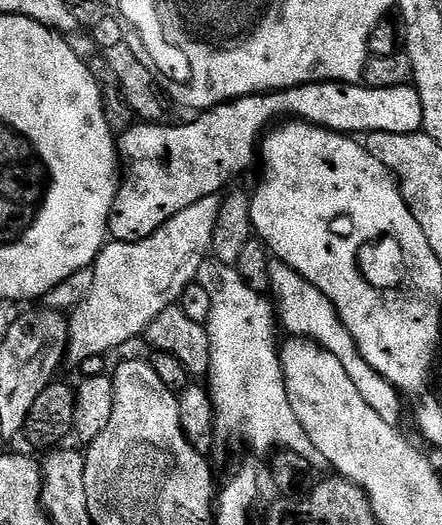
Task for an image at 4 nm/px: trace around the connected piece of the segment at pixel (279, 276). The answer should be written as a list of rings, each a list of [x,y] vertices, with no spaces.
[[[276,258],[270,259],[268,280],[270,295],[275,300],[280,322],[289,332],[287,334],[295,338],[310,339],[338,358],[363,400],[387,426],[397,428],[401,420],[401,404],[397,401],[399,399],[397,389],[391,387],[373,367],[367,366],[365,360],[358,354],[357,344],[343,326],[342,320],[338,318],[330,299],[313,283],[307,282],[297,271]]]

